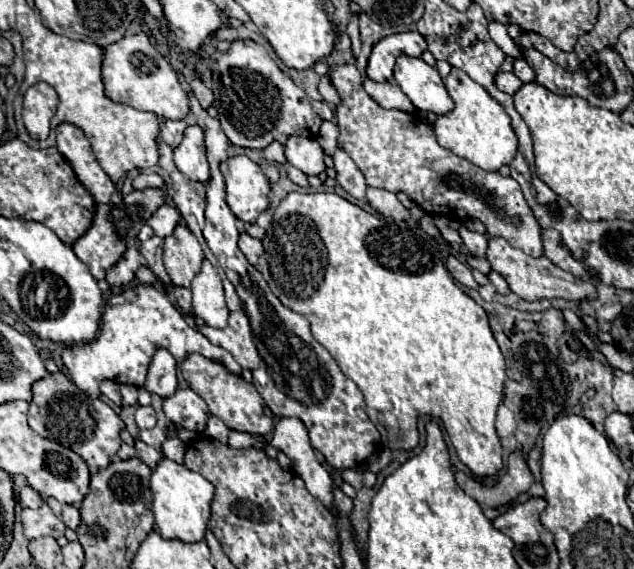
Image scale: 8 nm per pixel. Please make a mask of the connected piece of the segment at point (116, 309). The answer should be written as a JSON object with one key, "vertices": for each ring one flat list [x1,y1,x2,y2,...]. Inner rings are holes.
{"vertices":[[152,285,128,287,122,293,114,295,104,309,100,337,84,345,66,347,62,353,62,361,66,369,70,371,70,377,76,383,76,387,90,397,98,397,100,395,98,385,104,379,142,387,148,375,150,361,158,349,156,343,166,343,166,349,178,355,176,359,184,359,188,353,210,353,210,359,220,361,230,373,236,373,236,375,242,373,240,365,234,361,234,357,226,349,212,345,202,333,192,329,184,321,180,311,168,301,168,297],[170,327,180,327,180,331,170,329]]}

